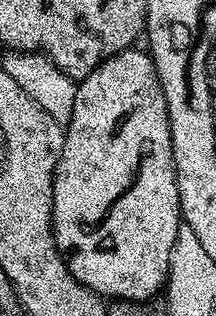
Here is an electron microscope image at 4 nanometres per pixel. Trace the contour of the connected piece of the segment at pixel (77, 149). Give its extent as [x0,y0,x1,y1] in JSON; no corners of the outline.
[53,47,181,300]

